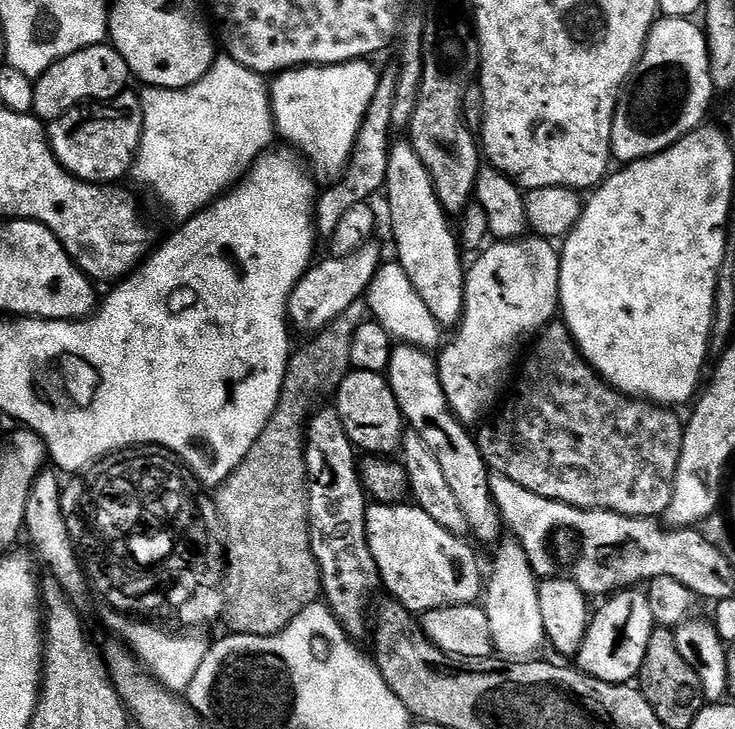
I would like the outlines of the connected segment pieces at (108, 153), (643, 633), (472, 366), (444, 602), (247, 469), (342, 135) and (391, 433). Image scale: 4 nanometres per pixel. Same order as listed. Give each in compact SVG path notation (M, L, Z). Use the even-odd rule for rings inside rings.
M126 90L121 96L115 96L113 100L89 102L81 107L71 108L66 114L51 121L46 131L56 160L71 176L76 176L79 180L86 180L89 184L120 182L123 181L120 179L124 175L127 177L131 173L132 166L136 162L136 153L142 147L140 135L143 132L145 135L146 132L144 105L139 95L135 96L132 90Z
M638 588L619 591L607 600L610 601L593 613L576 662L586 676L594 680L598 678L608 684L606 686L631 683L644 665L656 627L652 604L647 593Z
M524 240L519 243L520 250L516 250L517 245L513 241L491 244L473 265L469 265L465 273L464 314L455 329L456 337L443 345L439 353L441 356L438 356L440 385L446 394L448 408L465 426L479 425L485 419L483 416L497 407L501 399L500 376L506 375L508 367L515 362L520 344L527 345L533 338L539 337L557 319L560 307L560 255L555 247L550 247L553 245L544 242L541 247L529 246Z
M415 503L367 505L365 526L368 531L369 550L380 571L387 595L413 614L430 610L475 605L481 599L486 580L480 577L480 564L476 552L463 536L455 536L438 522L428 520L428 532L416 532L420 528L422 513Z
M363 303L351 304L319 333L305 348L288 357L288 369L282 382L280 401L258 442L250 446L250 454L215 489L216 509L220 511L222 532L226 537L226 603L223 619L228 620L227 631L238 635L276 635L290 626L298 614L321 599L320 571L311 549L311 526L308 524L308 478L304 460L305 437L309 420L314 413L316 399L324 388L324 376L320 372L344 374L352 368L351 340L366 321Z
M361 58L348 60L344 64L301 66L279 73L271 81L270 99L275 131L280 136L284 135L293 149L303 153L317 181L340 180L352 159L367 108L375 96L381 75L368 64L371 63Z
M352 370L343 377L336 392L334 407L341 416L342 426L352 443L361 453L384 458L401 451L401 440L406 429L404 415L388 384L387 375L379 372ZM345 379L345 380L344 380Z

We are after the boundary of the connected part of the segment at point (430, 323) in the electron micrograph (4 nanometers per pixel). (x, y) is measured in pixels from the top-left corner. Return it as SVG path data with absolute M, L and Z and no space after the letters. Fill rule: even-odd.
M397 261L390 262L381 265L367 290L366 306L369 313L399 343L409 344L413 348L421 348L427 352L435 351L433 349L436 347L439 349L444 340L440 323L430 314L426 302L423 302L421 295L410 282L404 268Z

